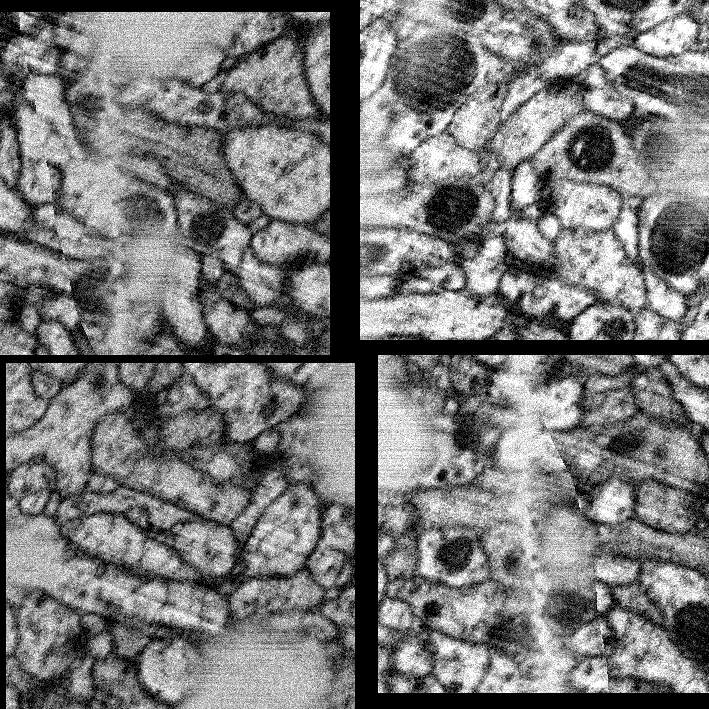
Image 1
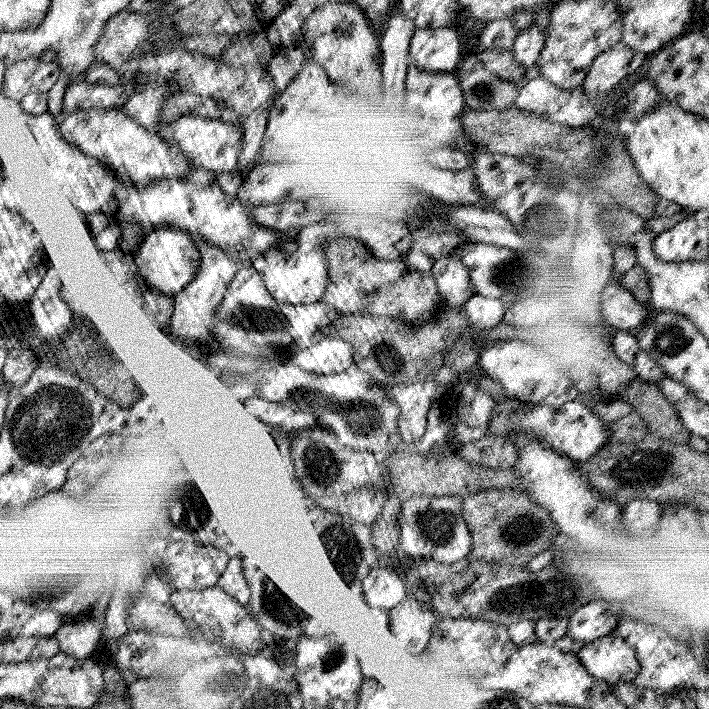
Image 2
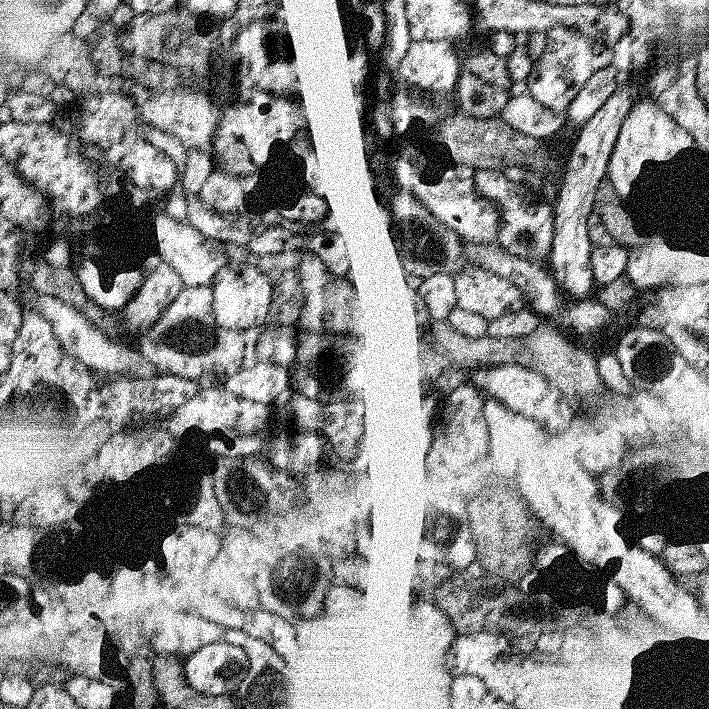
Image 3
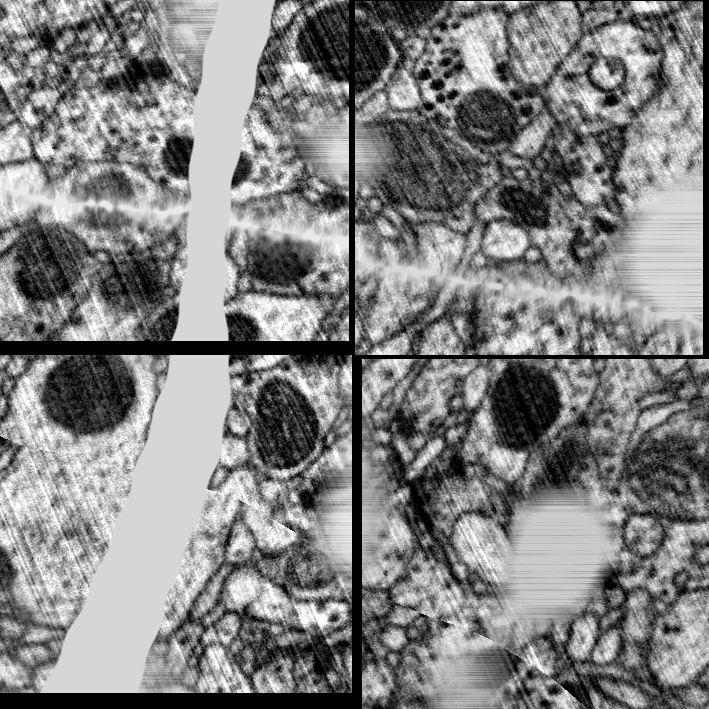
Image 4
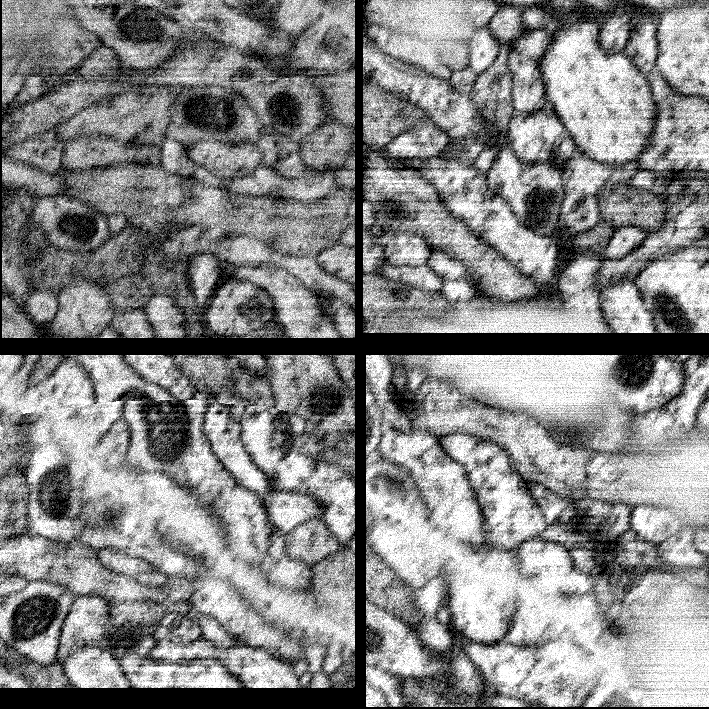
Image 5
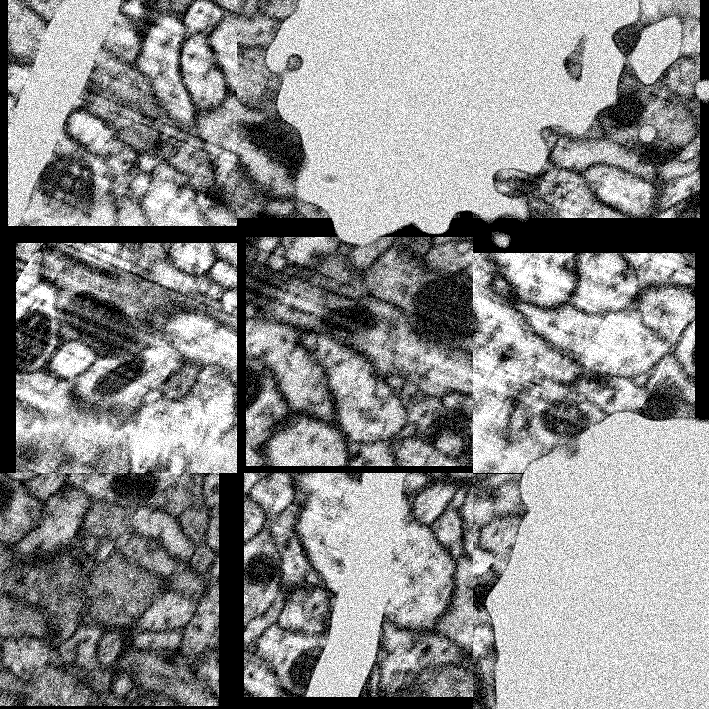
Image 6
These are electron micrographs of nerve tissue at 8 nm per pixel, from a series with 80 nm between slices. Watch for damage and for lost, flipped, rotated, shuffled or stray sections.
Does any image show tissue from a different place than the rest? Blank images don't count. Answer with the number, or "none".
4

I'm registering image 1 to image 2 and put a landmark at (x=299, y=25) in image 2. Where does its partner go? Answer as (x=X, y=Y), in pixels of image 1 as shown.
(x=282, y=437)

